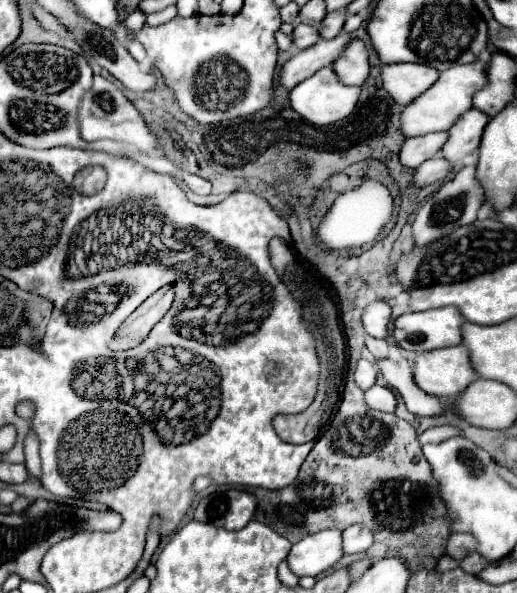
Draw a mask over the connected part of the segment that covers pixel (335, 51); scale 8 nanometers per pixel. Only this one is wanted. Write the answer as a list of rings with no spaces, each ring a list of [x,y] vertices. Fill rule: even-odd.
[[[338,35],[332,41],[320,39],[316,45],[304,49],[304,51],[298,51],[294,57],[290,57],[282,65],[278,85],[288,91],[294,89],[296,83],[304,81],[306,77],[310,77],[318,69],[330,65],[340,55],[340,51],[344,49],[344,45],[348,41],[350,41],[350,35]]]

